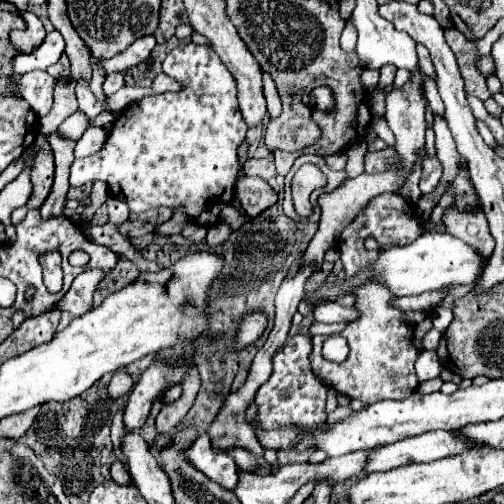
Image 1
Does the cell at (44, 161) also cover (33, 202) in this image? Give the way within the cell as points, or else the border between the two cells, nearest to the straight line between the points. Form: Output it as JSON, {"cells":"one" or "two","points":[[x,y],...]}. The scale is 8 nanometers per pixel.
{"cells":"one","points":[[40,182]]}

